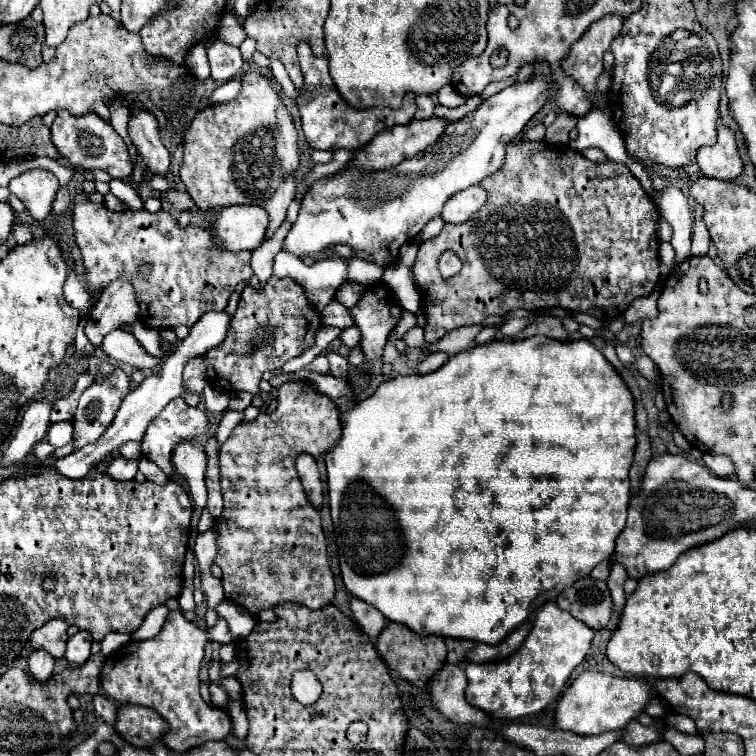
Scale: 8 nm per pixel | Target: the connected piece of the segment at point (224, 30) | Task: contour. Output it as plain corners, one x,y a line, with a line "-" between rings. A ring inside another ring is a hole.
232,12
224,14
224,18
220,22
220,28
218,28
218,38
226,44
232,44
232,46
240,46
244,42
246,32

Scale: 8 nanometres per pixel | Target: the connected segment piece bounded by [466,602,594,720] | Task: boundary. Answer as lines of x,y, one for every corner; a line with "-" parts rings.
546,602
534,616
532,630
518,652
502,660
502,664
466,664
468,688
466,702
492,718
518,720
530,716
552,704
570,672
588,654
594,632
554,602

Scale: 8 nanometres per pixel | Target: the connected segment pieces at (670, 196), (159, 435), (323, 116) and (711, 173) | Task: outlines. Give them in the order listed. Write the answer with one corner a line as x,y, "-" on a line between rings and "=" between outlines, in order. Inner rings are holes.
666,184
658,194
656,204
662,218
672,226
670,244
676,250
676,262
682,262
690,256
690,238
692,238
692,208
682,190
674,184
=
176,398
150,422
150,428
146,430
146,434
142,438
142,454
144,454
144,458
156,462
164,474
172,476
174,474
172,456
174,456
176,444
182,440
194,440
198,436
206,436
208,426
210,426
208,414
202,408
190,408
182,398
=
306,42
298,44
298,60
304,74
304,86
298,90
298,110
302,116
302,130
306,142
314,150
358,150
366,146
378,132
392,128
396,124
408,124
414,118
416,102
414,94
406,94
402,106
398,110
392,108
368,108
368,110
354,110
348,106
342,96
338,94
330,74
328,74
328,58
314,56
=
718,128
718,142
710,148
700,148
696,162
704,176
718,180
734,180
742,174
742,158
738,154
736,136
730,128

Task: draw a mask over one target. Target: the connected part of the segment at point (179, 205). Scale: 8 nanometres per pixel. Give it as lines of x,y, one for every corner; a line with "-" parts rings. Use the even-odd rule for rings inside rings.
168,190
166,192
166,200
176,208
176,210
188,210
188,212
196,212
196,204
192,202
192,198
188,196
188,192
180,192
180,190

